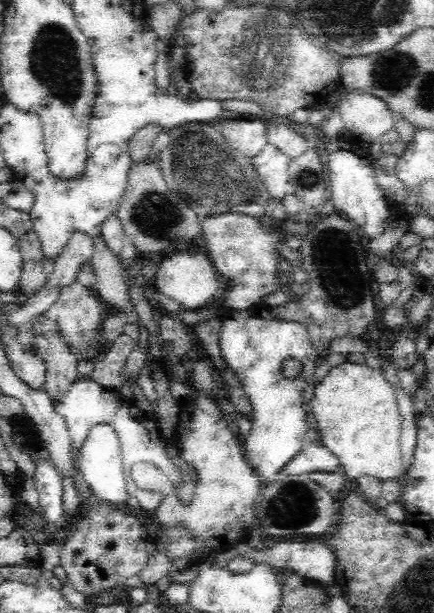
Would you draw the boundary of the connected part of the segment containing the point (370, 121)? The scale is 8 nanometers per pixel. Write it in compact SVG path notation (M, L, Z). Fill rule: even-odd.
M348 93L334 111L344 123L344 131L364 143L380 141L380 137L396 125L390 105L370 93Z

